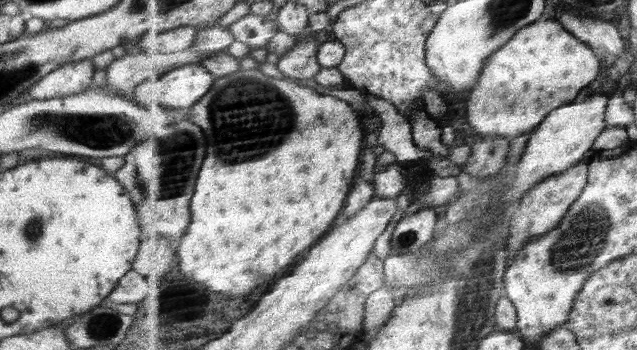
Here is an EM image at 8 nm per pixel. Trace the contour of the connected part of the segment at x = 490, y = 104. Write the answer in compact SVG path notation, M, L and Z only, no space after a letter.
M549 20L531 24L529 28L521 30L505 48L501 48L501 52L497 52L497 56L493 56L493 60L489 60L484 70L468 100L468 120L471 120L473 128L477 128L475 134L521 136L525 132L533 132L533 128L540 126L553 110L573 102L583 88L595 82L601 74L601 58L591 46L567 32L563 24Z

